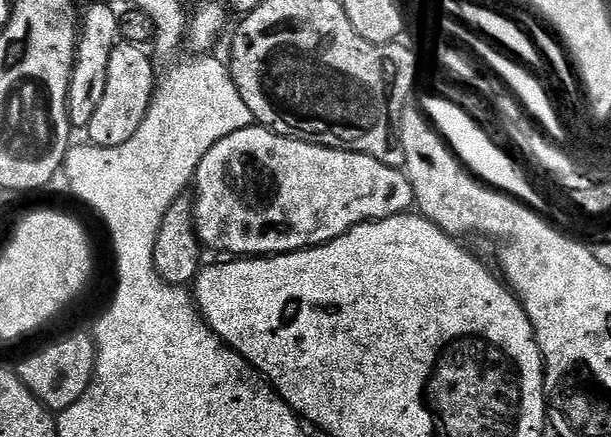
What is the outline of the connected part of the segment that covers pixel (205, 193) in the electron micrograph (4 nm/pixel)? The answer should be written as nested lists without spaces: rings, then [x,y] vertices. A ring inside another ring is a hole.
[[[254,124],[239,132],[233,132],[212,146],[199,168],[193,181],[193,211],[195,212],[197,238],[206,249],[227,252],[229,256],[272,256],[274,254],[294,254],[297,250],[308,250],[311,246],[321,246],[325,242],[343,236],[360,222],[375,222],[378,218],[390,218],[406,213],[414,205],[413,189],[404,169],[388,166],[366,154],[353,154],[349,150],[334,150],[331,146],[319,146],[315,142],[300,142],[298,138],[288,138],[268,130],[265,126]]]

